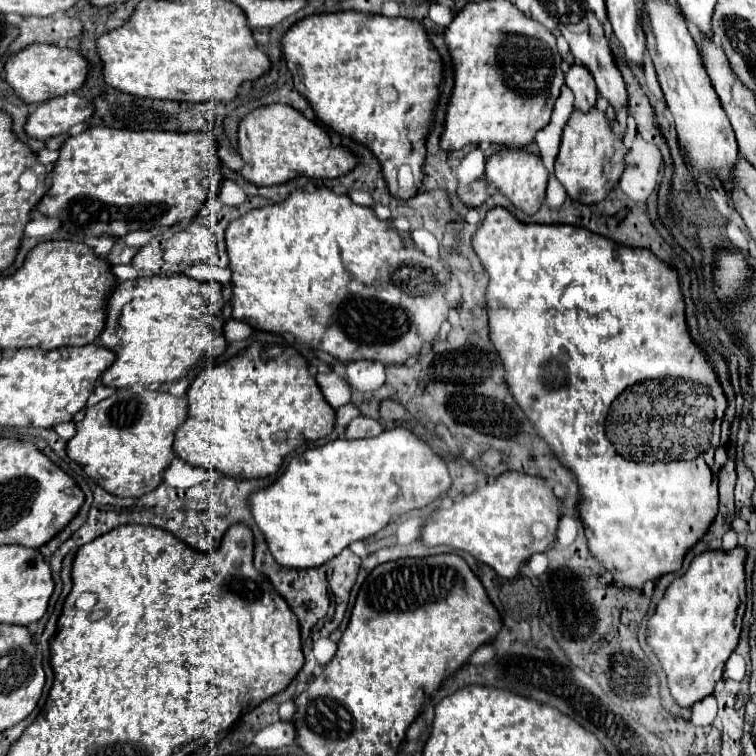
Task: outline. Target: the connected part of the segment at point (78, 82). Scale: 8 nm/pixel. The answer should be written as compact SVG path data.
M33 44L13 54L5 62L5 82L25 104L41 104L49 98L73 92L83 86L89 66L85 58L69 48L57 48L53 44Z

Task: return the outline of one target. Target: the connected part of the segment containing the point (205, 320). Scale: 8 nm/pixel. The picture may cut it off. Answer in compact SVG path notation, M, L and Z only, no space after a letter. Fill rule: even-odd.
M173 274L169 278L149 276L117 282L105 302L105 328L99 336L101 346L115 352L115 362L101 374L101 384L109 388L129 388L133 384L149 386L151 382L177 380L203 356L221 356L225 352L227 342L223 336L223 322L221 286L213 280L197 282L183 274Z

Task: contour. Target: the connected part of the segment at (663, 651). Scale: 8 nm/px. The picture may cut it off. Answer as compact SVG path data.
M739 546L733 548L731 552L715 550L695 556L687 572L669 584L663 598L657 602L655 614L647 622L647 644L657 656L667 676L667 686L673 700L681 708L689 708L695 702L713 694L715 684L723 676L723 666L739 642L741 632L739 606L745 604L745 570L743 570L745 556L747 552Z

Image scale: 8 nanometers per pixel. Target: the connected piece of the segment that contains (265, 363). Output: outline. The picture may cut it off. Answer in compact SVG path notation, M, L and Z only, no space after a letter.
M253 342L231 360L201 370L187 388L189 410L185 422L175 432L175 454L187 464L215 470L229 478L241 476L251 480L275 474L287 454L333 430L335 410L325 402L307 366L307 360L293 346Z

